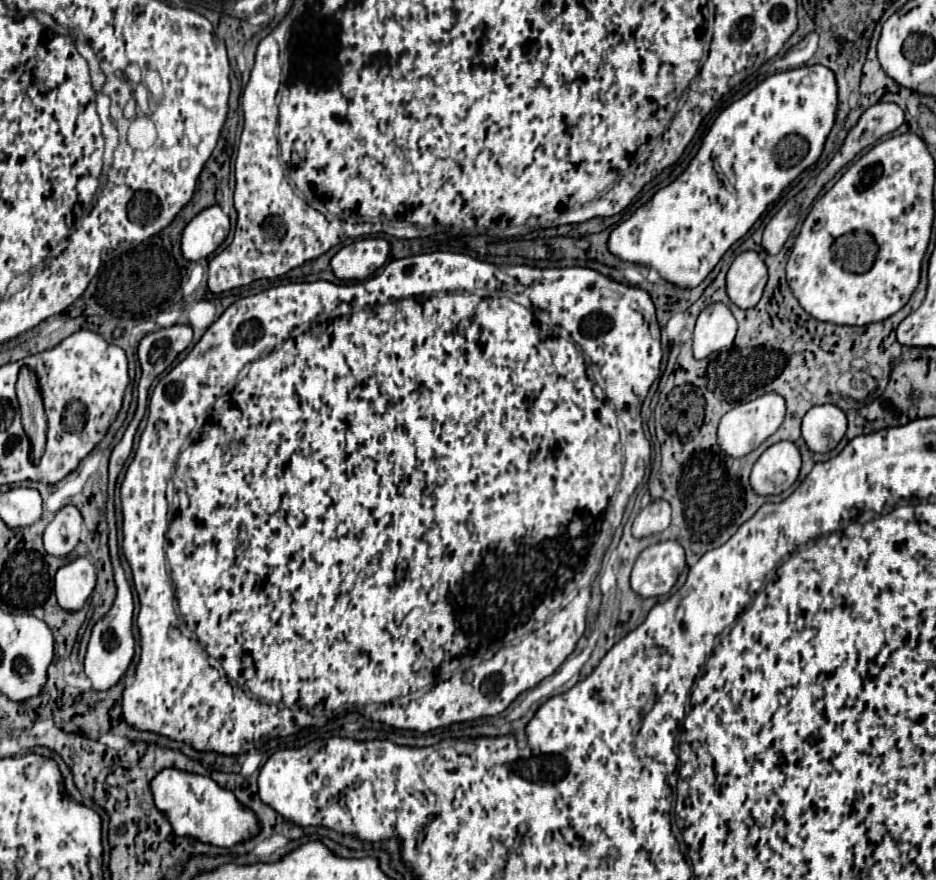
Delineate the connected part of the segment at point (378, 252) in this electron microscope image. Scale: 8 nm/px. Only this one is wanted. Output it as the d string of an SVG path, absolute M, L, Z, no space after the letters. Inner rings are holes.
M382 237L358 239L344 245L330 261L334 275L340 279L366 279L380 269L392 253L392 245Z

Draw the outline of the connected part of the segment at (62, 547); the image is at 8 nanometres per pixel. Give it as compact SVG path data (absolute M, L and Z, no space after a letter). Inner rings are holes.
M74 505L62 507L44 529L44 549L50 555L68 555L82 535L82 513Z

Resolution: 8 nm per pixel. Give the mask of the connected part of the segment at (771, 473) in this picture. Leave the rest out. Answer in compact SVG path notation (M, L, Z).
M774 443L754 463L750 485L758 495L778 495L798 479L800 467L802 457L796 443Z

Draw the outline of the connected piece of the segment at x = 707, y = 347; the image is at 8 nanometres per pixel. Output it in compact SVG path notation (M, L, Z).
M712 303L698 315L694 329L694 357L704 359L714 351L730 347L736 335L736 319L728 305Z

